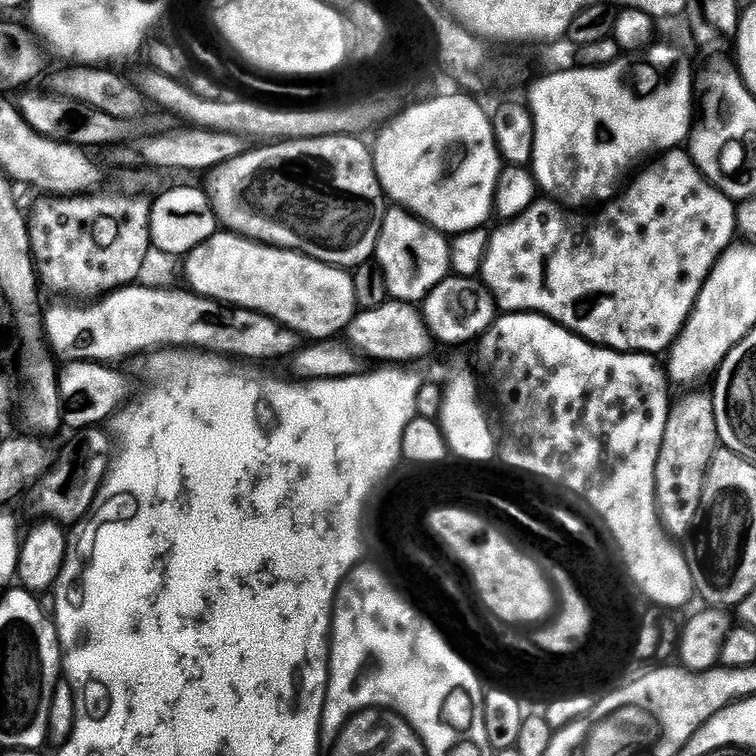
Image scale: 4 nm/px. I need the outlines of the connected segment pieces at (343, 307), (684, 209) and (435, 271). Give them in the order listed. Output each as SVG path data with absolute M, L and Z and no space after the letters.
M217 231L205 244L189 252L184 261L182 276L184 274L188 279L187 287L191 291L200 296L207 296L212 302L221 300L219 303L224 306L260 312L276 320L281 326L296 332L301 338L307 338L312 342L339 337L358 311L353 277L345 269L324 264L321 260L315 260L301 252L274 248L271 244L262 244L259 240L250 240L234 232Z
M669 150L659 158L653 159L647 167L648 175L643 179L635 180L635 188L632 188L632 191L627 190L627 196L620 199L619 203L612 204L612 207L608 208L608 211L604 212L598 221L591 219L590 222L586 222L585 219L565 215L565 207L551 199L540 198L535 204L531 204L522 215L501 223L499 225L501 228L497 232L493 231L488 237L488 253L484 259L482 273L482 283L492 293L492 299L495 300L497 309L504 314L534 312L537 316L545 316L553 320L555 324L561 324L564 328L570 329L571 332L576 333L584 340L605 348L612 348L615 352L667 353L676 341L676 337L684 329L684 323L690 318L698 294L702 290L706 278L712 272L712 267L720 261L721 254L733 243L732 235L737 235L737 205L704 177L700 172L700 167L694 163L687 151Z
M392 206L384 213L374 260L385 276L385 286L391 299L419 305L450 275L450 240L445 233L425 224L404 208Z

